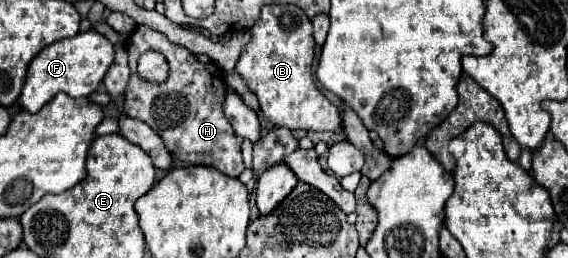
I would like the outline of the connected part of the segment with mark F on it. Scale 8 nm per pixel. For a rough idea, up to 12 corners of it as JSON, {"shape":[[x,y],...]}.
{"shape":[[93,30],[49,44],[29,64],[19,106],[57,92],[89,96],[113,62]]}

